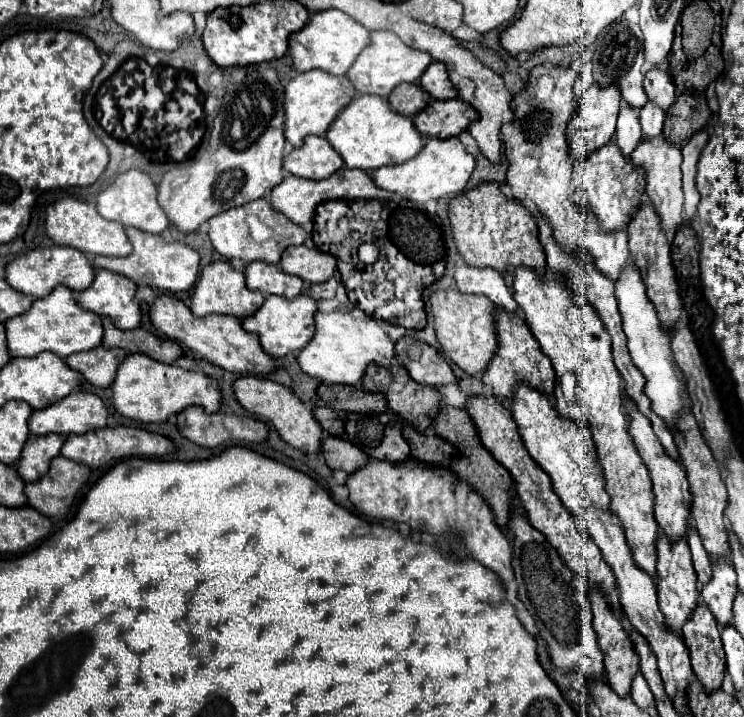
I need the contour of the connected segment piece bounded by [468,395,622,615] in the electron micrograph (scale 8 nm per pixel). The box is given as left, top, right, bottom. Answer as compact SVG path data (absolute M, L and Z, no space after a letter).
M472 397L470 403L468 403L468 413L474 417L476 421L476 427L480 431L480 439L484 443L486 449L492 451L492 455L508 469L508 473L512 475L514 479L514 485L516 485L516 493L518 493L518 499L522 503L522 507L526 509L526 515L528 515L528 521L534 529L538 529L540 533L546 535L548 543L560 553L560 557L564 559L564 563L574 571L574 573L580 573L580 575L588 575L592 581L604 585L604 591L606 591L606 597L614 609L614 613L622 615L622 609L620 609L620 603L618 603L618 593L616 593L616 579L614 579L614 573L610 571L610 567L606 565L606 561L602 559L600 555L600 549L596 547L596 543L592 543L590 537L586 535L580 535L578 529L574 527L574 517L570 515L570 511L560 503L558 495L552 491L552 483L550 483L550 477L534 463L534 459L528 455L522 439L520 439L520 433L518 433L518 427L512 419L512 413L502 405L498 403L494 397Z

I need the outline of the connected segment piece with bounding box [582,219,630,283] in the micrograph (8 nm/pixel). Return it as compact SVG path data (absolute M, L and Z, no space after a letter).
M594 219L584 221L584 239L590 257L594 259L594 267L598 273L608 277L612 283L618 281L622 267L628 259L628 233L622 231L622 235L602 235L598 227L594 227Z

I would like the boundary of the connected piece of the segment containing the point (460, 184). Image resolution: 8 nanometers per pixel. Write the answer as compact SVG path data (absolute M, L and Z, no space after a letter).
M428 137L426 147L422 149L420 155L414 159L400 163L400 165L390 165L390 167L380 167L378 171L372 173L372 179L378 183L378 187L388 189L392 193L398 193L400 197L414 201L414 203L426 203L430 199L440 199L452 193L464 191L472 171L474 171L474 157L466 151L462 141L458 137L448 137L448 139L438 139L438 137Z

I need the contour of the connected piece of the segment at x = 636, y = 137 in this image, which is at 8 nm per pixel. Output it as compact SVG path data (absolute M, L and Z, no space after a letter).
M622 103L614 141L626 161L630 161L630 155L636 149L636 145L640 143L640 139L642 139L642 131L638 127L638 111L630 111L630 107L626 107L626 103Z

